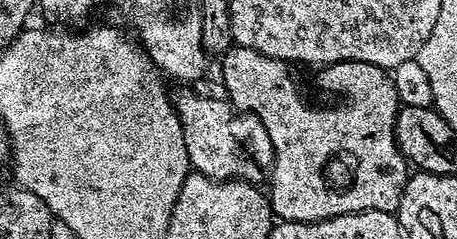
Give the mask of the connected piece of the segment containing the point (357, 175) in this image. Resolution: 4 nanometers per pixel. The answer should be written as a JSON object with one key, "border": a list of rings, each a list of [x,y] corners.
{"border":[[[244,45],[232,47],[222,54],[223,57],[223,85],[227,88],[226,96],[230,104],[236,110],[255,113],[259,116],[264,127],[268,129],[272,137],[273,147],[275,148],[275,158],[270,162],[271,167],[271,189],[269,188],[269,200],[271,203],[271,212],[276,218],[285,221],[323,221],[329,217],[345,215],[346,213],[360,213],[361,211],[385,211],[386,213],[395,213],[398,210],[401,199],[403,198],[403,189],[407,186],[409,176],[409,162],[404,157],[399,144],[395,138],[395,120],[400,111],[399,96],[397,87],[391,79],[391,73],[388,70],[377,67],[373,63],[361,63],[360,61],[334,61],[331,65],[320,68],[319,85],[323,89],[328,89],[331,93],[340,93],[343,96],[343,102],[340,105],[331,105],[328,109],[318,109],[315,105],[303,101],[299,94],[299,85],[295,82],[295,77],[290,73],[288,62],[279,61],[276,57],[266,57],[264,53],[258,53],[255,49],[250,49]]]}

